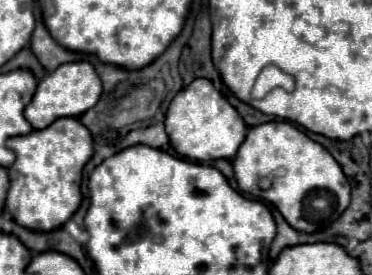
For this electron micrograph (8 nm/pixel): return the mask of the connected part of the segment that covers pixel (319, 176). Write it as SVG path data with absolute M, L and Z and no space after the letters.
M270 121L252 127L244 143L238 147L232 165L238 187L254 197L274 203L284 219L298 231L312 233L320 229L324 217L326 223L334 221L334 217L350 203L350 187L346 187L348 179L340 171L336 159L288 121Z

